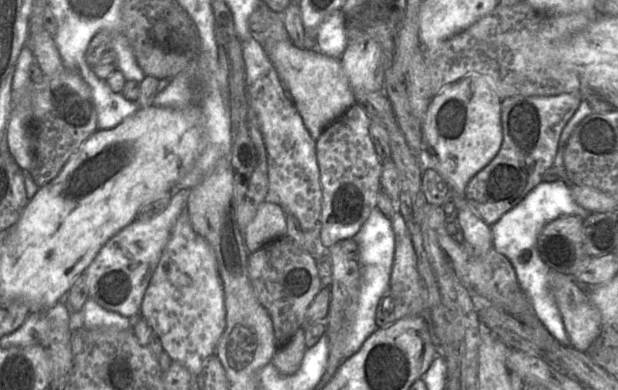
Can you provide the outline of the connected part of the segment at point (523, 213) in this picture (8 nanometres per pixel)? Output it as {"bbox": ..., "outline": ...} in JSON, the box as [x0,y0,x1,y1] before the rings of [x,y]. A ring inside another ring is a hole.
{"bbox":[491,180,588,346],"outline":[[[563,180],[542,181],[535,186],[515,207],[506,212],[491,226],[492,247],[503,254],[512,264],[519,286],[527,297],[539,321],[550,335],[563,346],[571,346],[562,316],[550,288],[552,271],[540,258],[536,243],[542,228],[562,216],[579,216],[586,219],[588,210],[578,205],[571,188]]]}

